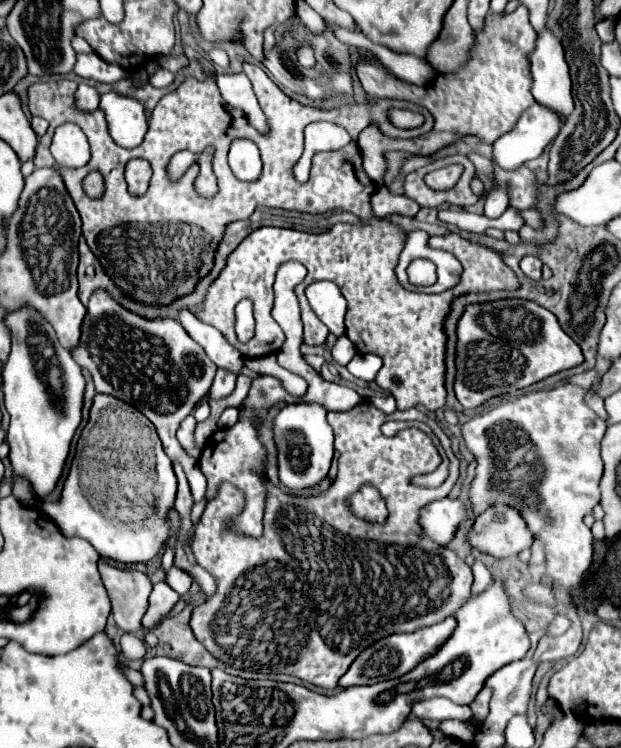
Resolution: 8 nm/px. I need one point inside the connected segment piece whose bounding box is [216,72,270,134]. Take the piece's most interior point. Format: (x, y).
(236, 89)

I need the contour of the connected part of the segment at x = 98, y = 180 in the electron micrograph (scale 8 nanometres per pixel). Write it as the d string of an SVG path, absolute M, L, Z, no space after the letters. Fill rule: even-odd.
M88 174L86 180L84 180L84 190L90 194L90 196L100 196L102 194L102 176L100 174Z

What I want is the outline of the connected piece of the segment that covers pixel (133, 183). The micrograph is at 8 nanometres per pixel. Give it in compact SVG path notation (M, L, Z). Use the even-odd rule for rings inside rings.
M132 158L126 164L128 192L132 196L144 196L144 192L148 190L148 184L150 184L150 176L152 176L152 168L150 168L148 160L144 160L144 158Z

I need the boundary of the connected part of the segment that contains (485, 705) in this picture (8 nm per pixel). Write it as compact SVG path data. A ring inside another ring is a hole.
M483 687L477 694L475 700L470 704L470 708L475 718L484 721L487 717L491 695L492 690L490 690L490 688Z

